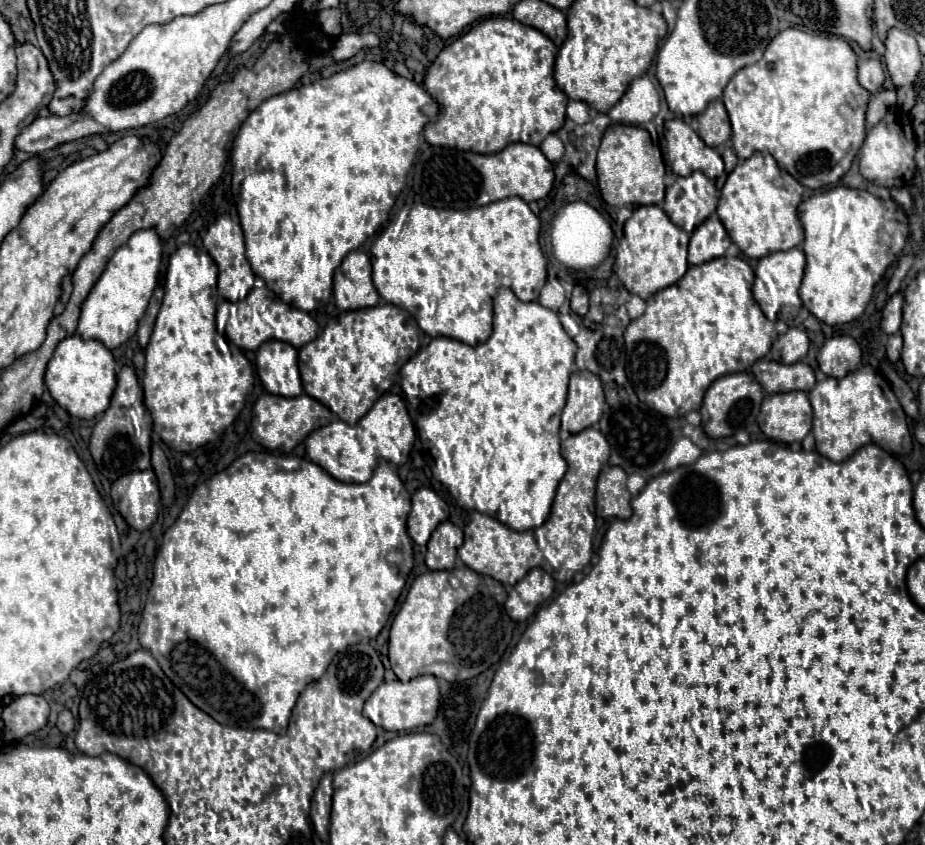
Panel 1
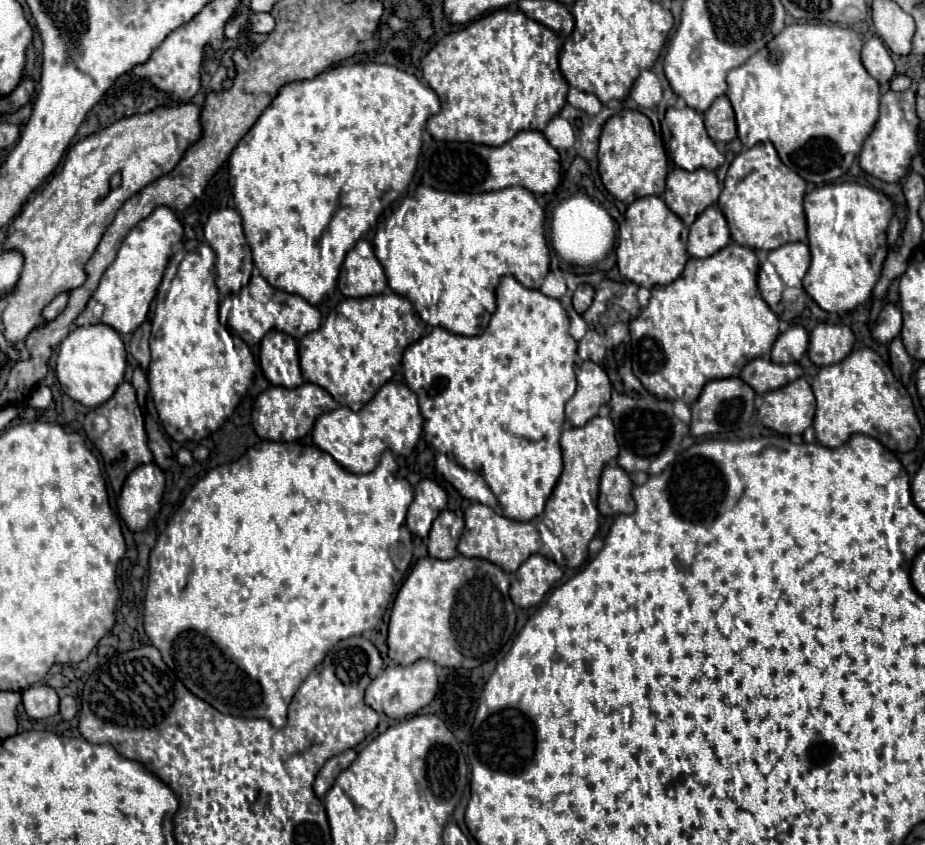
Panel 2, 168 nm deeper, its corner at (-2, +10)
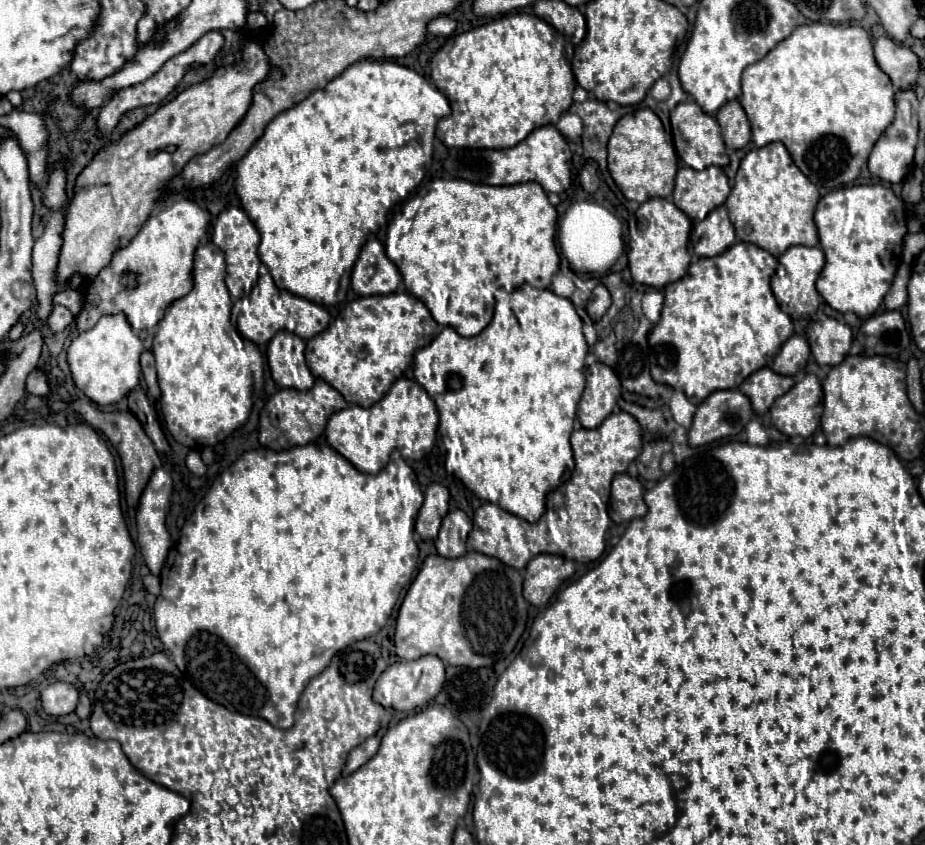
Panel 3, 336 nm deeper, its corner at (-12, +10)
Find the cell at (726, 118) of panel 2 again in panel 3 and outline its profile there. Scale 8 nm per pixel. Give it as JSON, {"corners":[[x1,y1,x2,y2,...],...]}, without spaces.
{"corners":[[738,100,726,102,718,110,716,120,720,124,722,138,724,138,728,148,738,150,738,148,744,148,750,142,750,124,748,124,746,112,744,112,744,108,740,106]]}

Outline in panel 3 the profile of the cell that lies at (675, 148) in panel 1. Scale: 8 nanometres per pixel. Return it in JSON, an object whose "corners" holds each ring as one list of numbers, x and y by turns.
{"corners":[[680,102,670,114,670,122,672,122,672,128,678,130,676,134,682,144,678,144,676,152,684,164,688,164,694,170,704,170,708,166,718,166,718,168,728,166,730,160,726,154,724,140,720,136,720,126,716,118,710,114,704,114,696,102]]}

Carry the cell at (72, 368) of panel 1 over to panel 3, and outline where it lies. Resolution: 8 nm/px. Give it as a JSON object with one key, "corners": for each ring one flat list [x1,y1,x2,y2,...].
{"corners":[[110,314,102,316,92,330,82,332,68,346,68,364,72,370,72,378,76,386,96,404,116,404,126,398,130,390,134,390,140,382,140,354,144,352,142,340,132,332,126,316]]}

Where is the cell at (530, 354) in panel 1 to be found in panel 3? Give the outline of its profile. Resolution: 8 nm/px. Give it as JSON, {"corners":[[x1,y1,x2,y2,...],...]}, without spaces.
{"corners":[[524,284,522,288,518,288,514,292,504,291,501,293,496,300,492,322,478,336,464,338,464,336,456,334,456,330,444,328,432,340,432,344,418,349,413,359,414,379,436,402,436,408,438,408,438,414,440,414,436,444,440,446,440,450,446,456,446,472,460,478,464,482,464,486,470,488,480,500,502,506,510,514,516,514,518,518,524,518,528,522,536,522,544,514,544,502,546,502,548,490,552,490,552,486,564,484,572,476,574,456,572,456,570,436,574,430,578,400,580,400,585,388,584,360,586,354,588,354,588,344,584,340,582,320,576,314,576,308,572,306,572,302,568,298,560,298,558,294,552,294,550,290,538,290,530,284]]}

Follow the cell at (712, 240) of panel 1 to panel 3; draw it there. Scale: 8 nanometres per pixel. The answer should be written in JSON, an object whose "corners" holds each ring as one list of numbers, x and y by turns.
{"corners":[[718,206,716,210,708,214,708,218,694,224,690,240,692,240,696,256,710,258,710,256,716,256,728,250,728,246,734,244,736,234,728,218,726,206]]}

